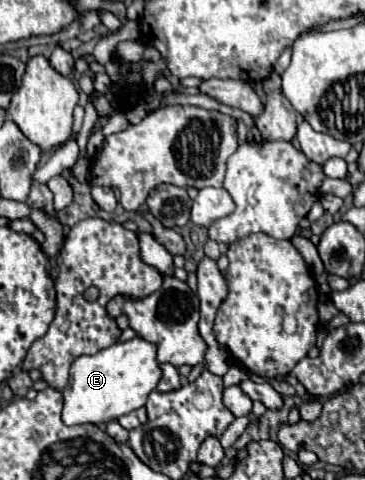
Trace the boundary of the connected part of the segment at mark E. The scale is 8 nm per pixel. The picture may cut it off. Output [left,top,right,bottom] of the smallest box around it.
[62,338,160,426]

